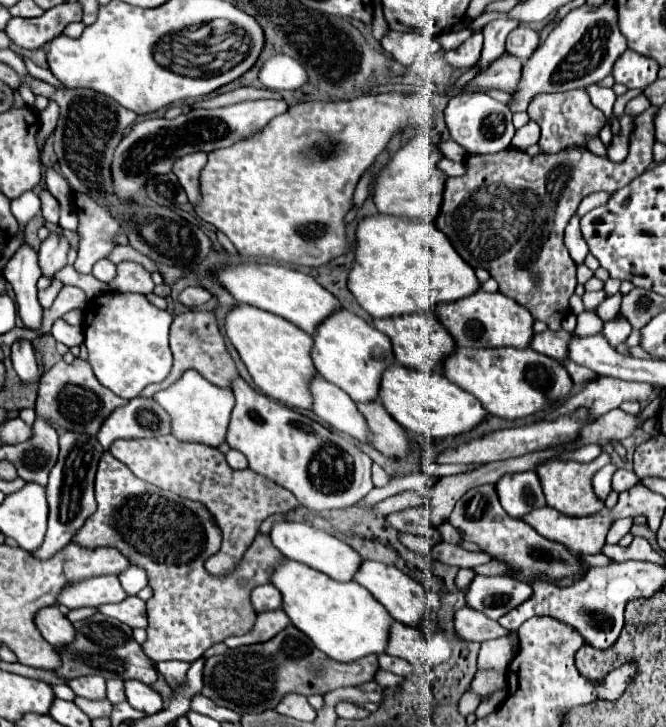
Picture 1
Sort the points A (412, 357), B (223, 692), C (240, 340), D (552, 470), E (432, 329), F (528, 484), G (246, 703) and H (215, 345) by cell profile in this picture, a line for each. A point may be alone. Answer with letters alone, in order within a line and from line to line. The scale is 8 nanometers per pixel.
A E
B G
C
D
F
H

